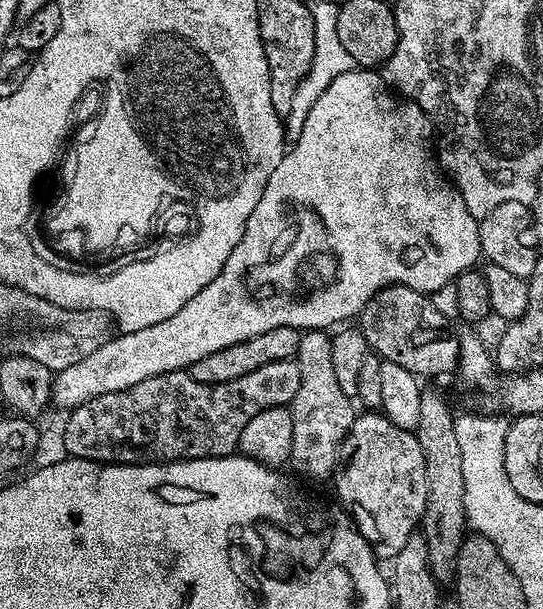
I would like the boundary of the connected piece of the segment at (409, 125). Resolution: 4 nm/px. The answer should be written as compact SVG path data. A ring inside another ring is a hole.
M352 70L333 78L329 86L313 102L309 114L298 125L299 137L295 145L288 147L283 153L281 162L277 162L277 170L273 170L273 178L265 186L265 194L261 194L261 202L253 206L247 215L245 234L237 246L233 246L233 254L225 258L225 266L217 278L208 280L205 290L196 296L189 296L188 301L173 314L173 318L165 318L144 323L141 330L124 331L123 336L112 335L93 354L81 358L74 366L65 366L65 370L54 373L51 399L55 408L72 409L89 402L89 398L97 398L101 394L113 394L117 390L129 390L129 386L137 386L137 382L145 382L145 378L153 378L166 372L182 372L190 369L193 362L205 358L205 354L213 354L213 350L225 350L225 346L233 346L237 342L245 342L245 338L257 338L257 334L265 334L265 330L277 330L277 326L289 326L300 330L327 330L330 324L342 325L351 322L363 311L363 307L382 288L390 284L404 284L418 292L433 294L441 290L441 286L456 280L462 272L470 272L481 260L481 238L479 237L479 221L469 214L469 206L465 206L465 198L456 190L455 185L439 166L436 145L433 143L431 120L423 113L421 106L412 100L400 98L388 88L382 75L375 70Z

